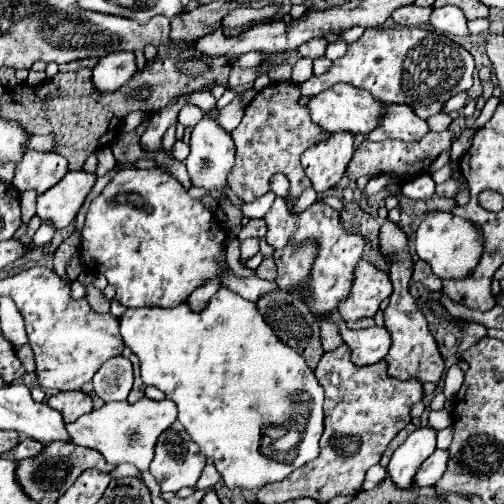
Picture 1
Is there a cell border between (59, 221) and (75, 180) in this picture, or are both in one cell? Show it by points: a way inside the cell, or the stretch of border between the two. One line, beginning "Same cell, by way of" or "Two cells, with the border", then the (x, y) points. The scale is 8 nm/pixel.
Same cell, by way of (69, 201)

